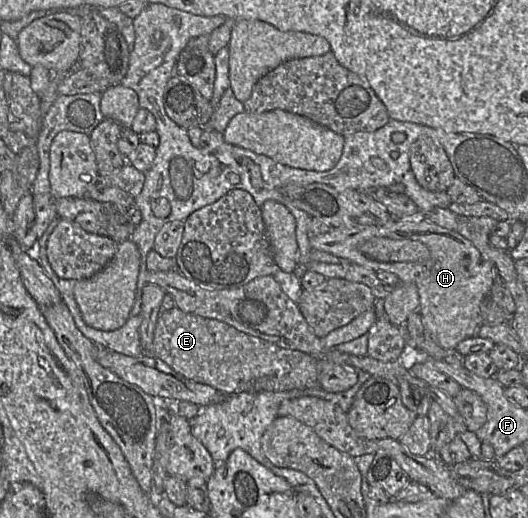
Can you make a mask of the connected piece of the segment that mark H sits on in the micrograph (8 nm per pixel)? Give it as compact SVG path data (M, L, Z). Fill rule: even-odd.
M421 215L408 219L391 219L382 226L331 229L322 235L312 235L310 245L313 250L330 253L374 271L391 272L400 282L415 284L420 298L418 312L422 316L423 325L431 333L431 338L445 350L454 350L461 341L476 337L478 328L483 324L481 304L489 296L494 284L494 268L491 262L483 257L471 241ZM375 237L419 241L428 247L430 258L419 262L373 261L364 256L358 247Z

